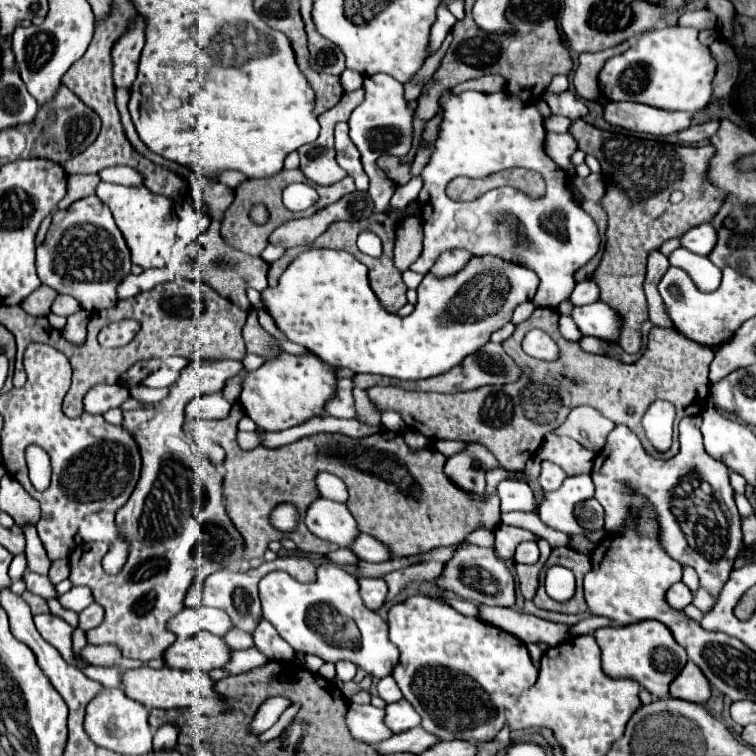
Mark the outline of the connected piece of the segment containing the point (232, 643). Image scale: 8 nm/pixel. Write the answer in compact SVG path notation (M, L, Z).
M233 629L223 637L231 649L249 649L253 647L253 635L251 633L243 633L241 629Z

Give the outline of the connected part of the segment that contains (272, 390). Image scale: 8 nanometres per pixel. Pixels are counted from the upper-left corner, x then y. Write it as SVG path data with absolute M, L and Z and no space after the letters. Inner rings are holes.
M281 353L265 361L255 371L243 373L239 405L263 431L283 431L301 425L313 417L323 417L327 401L337 395L337 367L325 363L313 353L289 355Z

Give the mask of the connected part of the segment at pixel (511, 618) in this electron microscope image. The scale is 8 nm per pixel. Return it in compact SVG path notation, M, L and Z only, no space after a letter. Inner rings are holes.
M479 605L479 619L505 629L507 633L519 637L523 643L549 643L551 647L563 643L569 637L569 625L565 623L553 623L545 621L541 617L529 615L529 613L519 613L513 609L503 609L503 607L485 607Z

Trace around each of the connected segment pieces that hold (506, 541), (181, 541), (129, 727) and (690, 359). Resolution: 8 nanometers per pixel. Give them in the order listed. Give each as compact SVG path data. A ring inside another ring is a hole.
M499 525L495 529L495 549L497 549L499 557L503 557L505 561L513 557L515 547L523 541L539 541L539 537L528 530L519 529L519 527Z
M195 359L189 361L189 365L181 371L181 377L169 387L169 395L145 409L135 409L135 411L123 411L123 427L133 433L133 437L139 443L141 457L143 457L143 469L141 469L141 479L129 497L127 505L117 511L117 523L121 529L127 533L127 539L131 541L131 557L127 563L125 573L119 575L107 575L101 567L101 559L107 553L109 545L107 543L85 543L77 547L71 557L71 575L69 579L73 585L87 585L93 591L95 601L105 609L105 621L93 629L87 631L85 637L89 645L117 645L121 649L121 657L125 659L141 659L141 661L151 661L151 659L161 659L163 651L177 639L175 633L167 631L167 621L185 609L185 597L189 589L195 583L195 563L197 563L197 549L205 549L205 555L209 555L211 569L223 569L229 567L231 563L239 561L243 555L243 535L235 531L233 521L227 517L225 505L223 505L223 493L221 493L221 483L223 477L211 463L205 451L201 451L187 435L185 435L185 425L187 421L199 421L190 419L185 421L185 407L191 397L203 395L203 393L215 393L225 387L225 383L239 375L243 371L243 363L235 359Z
M103 687L101 693L89 701L83 727L95 745L119 755L143 755L151 751L153 733L147 721L147 709L141 703L129 699L121 689Z
M535 309L533 315L517 325L515 333L511 339L507 339L503 343L503 349L507 355L513 357L513 361L517 365L521 365L523 375L519 381L515 383L507 383L507 385L491 385L491 387L481 387L481 389L473 389L473 391L465 391L465 393L451 393L451 395L443 395L443 393L423 393L423 391L405 391L401 387L371 387L369 389L369 397L373 399L373 403L381 409L397 409L407 427L415 429L419 433L423 433L427 439L457 439L457 441L475 441L475 443L483 443L483 447L487 451L491 451L495 455L495 459L511 471L521 471L525 461L527 461L527 453L535 453L543 441L543 437L551 431L555 431L561 423L563 423L563 411L561 405L565 409L573 409L579 405L589 405L593 409L597 409L601 415L605 415L607 419L611 419L613 423L621 423L627 425L631 431L635 431L639 435L641 441L645 441L645 433L643 433L643 425L639 419L643 419L643 413L649 409L649 405L657 399L665 399L669 403L675 405L677 417L675 417L675 427L673 427L673 445L669 451L673 451L673 455L679 451L679 441L677 441L677 425L685 415L697 415L701 413L703 405L707 403L709 397L709 363L713 359L713 351L705 345L699 345L691 339L687 339L685 335L681 335L679 331L669 331L669 329L661 329L655 327L649 333L649 345L645 355L637 361L637 363L621 363L617 359L611 357L595 357L591 353L585 353L577 343L569 343L559 335L557 329L557 321L559 321L559 313L555 309ZM531 329L543 329L551 339L555 339L557 347L559 347L559 359L557 361L539 361L533 359L529 355L523 353L521 349L521 341L525 337L527 331ZM627 407L633 407L635 413L627 415Z

